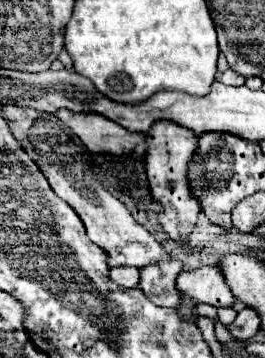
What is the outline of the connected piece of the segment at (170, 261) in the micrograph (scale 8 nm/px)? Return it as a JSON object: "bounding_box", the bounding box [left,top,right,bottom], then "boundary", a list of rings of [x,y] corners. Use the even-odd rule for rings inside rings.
{"bounding_box":[140,254,182,308],"boundary":[[[168,254],[168,258],[140,270],[140,288],[156,306],[178,308],[182,296],[174,288],[174,278],[182,270],[182,260],[178,260],[174,254]]]}

